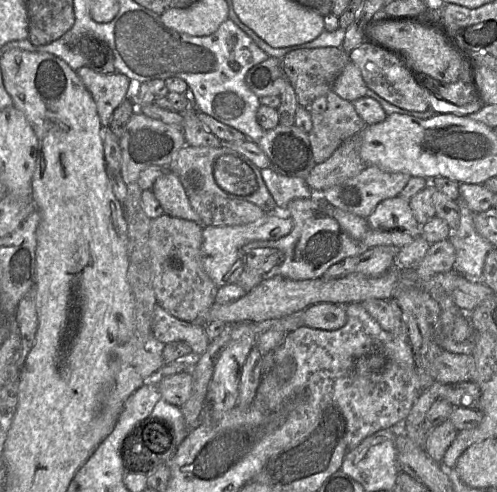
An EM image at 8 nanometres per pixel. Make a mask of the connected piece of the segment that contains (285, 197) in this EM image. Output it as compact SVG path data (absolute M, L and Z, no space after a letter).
M272 168L262 169L261 175L277 206L285 213L294 199L319 198L303 178L281 175Z

